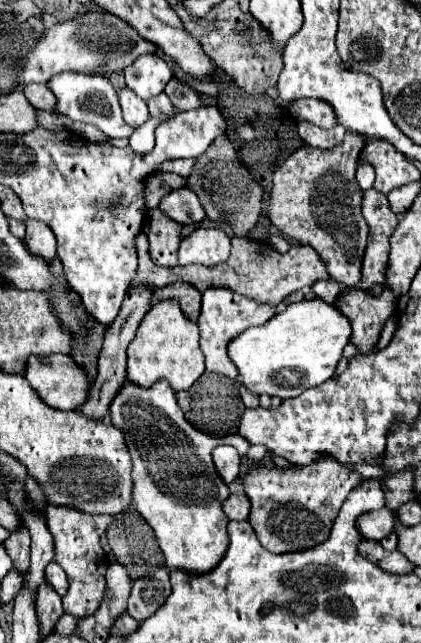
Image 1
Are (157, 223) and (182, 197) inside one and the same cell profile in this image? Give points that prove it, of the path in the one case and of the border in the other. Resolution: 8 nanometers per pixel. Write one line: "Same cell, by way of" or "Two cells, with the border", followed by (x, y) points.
Two cells, with the border (158, 208), (163, 214), (165, 214), (165, 216), (168, 216), (171, 220), (174, 220), (175, 222), (177, 222), (177, 224), (180, 224), (182, 226)

